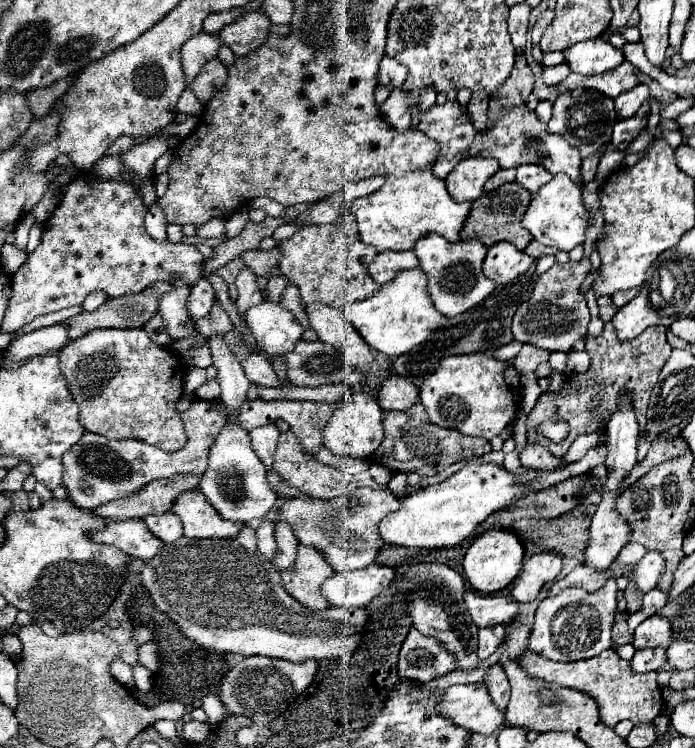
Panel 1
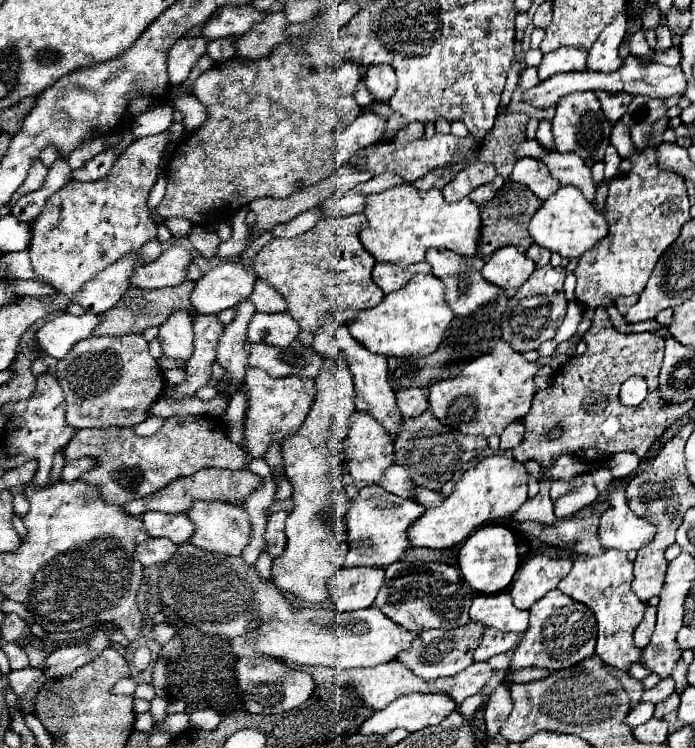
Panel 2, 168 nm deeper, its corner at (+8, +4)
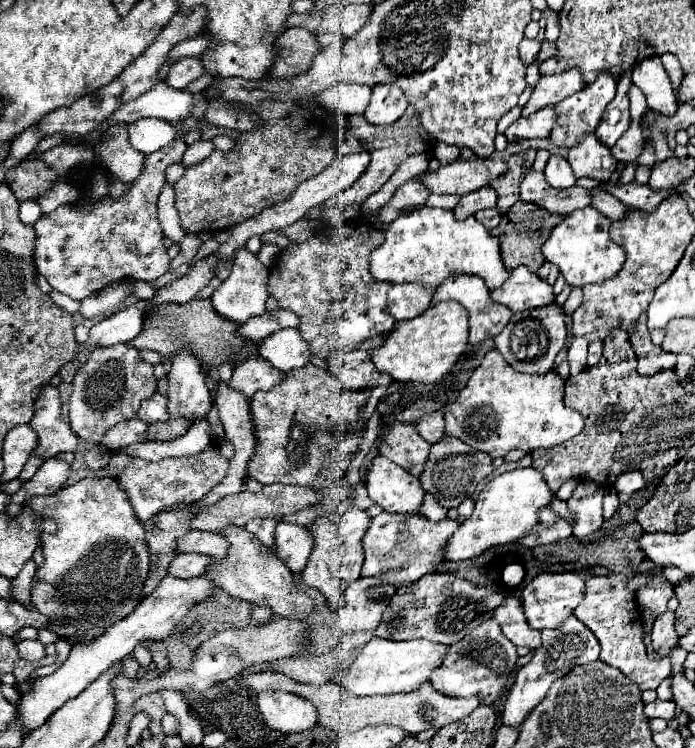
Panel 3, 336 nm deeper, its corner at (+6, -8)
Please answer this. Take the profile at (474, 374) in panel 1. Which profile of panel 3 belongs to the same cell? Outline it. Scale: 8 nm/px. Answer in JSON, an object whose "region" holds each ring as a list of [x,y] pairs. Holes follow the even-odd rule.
{"region":[[[493,349],[472,372],[468,386],[460,392],[456,402],[446,406],[444,428],[448,436],[462,440],[464,444],[486,452],[492,458],[504,458],[514,448],[522,448],[526,452],[550,448],[570,440],[584,426],[582,416],[562,404],[562,392],[564,380],[556,372],[542,376],[516,372]]]}

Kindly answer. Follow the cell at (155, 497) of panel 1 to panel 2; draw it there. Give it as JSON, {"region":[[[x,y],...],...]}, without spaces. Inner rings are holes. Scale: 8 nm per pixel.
{"region":[[[208,468],[208,470],[200,470],[188,478],[178,478],[174,482],[170,482],[166,488],[124,504],[124,512],[130,512],[132,516],[140,516],[144,512],[166,512],[166,514],[182,514],[188,508],[192,508],[192,504],[196,500],[212,500],[212,502],[246,502],[246,498],[258,488],[258,484],[262,484],[260,476],[252,474],[250,470],[242,468],[242,470],[220,470],[220,468]]]}

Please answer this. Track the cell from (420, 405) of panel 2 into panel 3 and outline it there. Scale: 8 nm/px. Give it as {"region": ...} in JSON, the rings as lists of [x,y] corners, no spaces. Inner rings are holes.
{"region":[[[428,412],[416,422],[416,430],[426,438],[430,444],[438,442],[444,436],[444,414],[438,412]]]}

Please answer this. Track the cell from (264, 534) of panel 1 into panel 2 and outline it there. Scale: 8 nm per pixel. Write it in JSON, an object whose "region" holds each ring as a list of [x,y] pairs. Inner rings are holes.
{"region":[[[266,552],[260,554],[260,558],[256,562],[256,572],[258,572],[260,580],[272,580],[272,558]]]}

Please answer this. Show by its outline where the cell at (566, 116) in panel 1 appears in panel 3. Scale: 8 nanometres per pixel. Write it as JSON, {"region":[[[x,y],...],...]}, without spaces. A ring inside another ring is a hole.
{"region":[[[594,132],[584,134],[576,146],[568,148],[568,162],[576,178],[590,176],[598,182],[606,182],[616,170],[616,160],[610,154],[610,148],[602,144]]]}

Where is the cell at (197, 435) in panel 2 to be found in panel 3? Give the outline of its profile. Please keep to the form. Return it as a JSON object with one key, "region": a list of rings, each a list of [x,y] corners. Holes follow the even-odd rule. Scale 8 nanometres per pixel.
{"region":[[[212,442],[206,450],[196,456],[182,458],[164,458],[160,462],[148,462],[142,458],[134,458],[130,466],[118,476],[120,488],[128,494],[132,510],[140,522],[146,522],[160,510],[170,508],[176,502],[198,502],[206,496],[214,486],[218,486],[228,472],[228,460],[218,452],[218,444]]]}

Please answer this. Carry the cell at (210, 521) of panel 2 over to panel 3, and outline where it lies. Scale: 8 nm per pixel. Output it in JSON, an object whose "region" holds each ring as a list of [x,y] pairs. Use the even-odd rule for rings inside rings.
{"region":[[[228,524],[220,532],[228,540],[228,554],[224,558],[212,558],[212,562],[206,568],[206,576],[222,590],[226,590],[230,596],[254,602],[254,604],[266,604],[272,608],[274,614],[284,618],[304,618],[310,614],[314,602],[304,596],[304,592],[296,590],[296,584],[292,580],[292,572],[282,564],[282,560],[262,542],[254,538],[254,534],[246,532],[246,528]]]}

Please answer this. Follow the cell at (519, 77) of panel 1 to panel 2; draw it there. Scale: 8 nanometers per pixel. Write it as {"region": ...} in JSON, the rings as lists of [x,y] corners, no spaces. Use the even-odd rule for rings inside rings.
{"region":[[[512,112],[498,114],[494,130],[482,142],[482,150],[478,154],[478,160],[494,164],[496,172],[504,180],[510,180],[512,166],[518,160],[516,144],[522,140],[522,136],[518,136],[518,132],[526,130],[526,122],[528,122],[526,114],[512,114]],[[512,138],[516,138],[518,142]]]}

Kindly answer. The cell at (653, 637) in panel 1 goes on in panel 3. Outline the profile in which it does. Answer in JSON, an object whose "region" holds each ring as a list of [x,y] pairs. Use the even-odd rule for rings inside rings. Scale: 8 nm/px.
{"region":[[[664,612],[662,616],[658,616],[654,620],[654,626],[652,626],[652,632],[650,632],[650,638],[652,638],[652,648],[658,656],[668,656],[670,648],[676,644],[678,640],[678,634],[674,630],[674,612]]]}

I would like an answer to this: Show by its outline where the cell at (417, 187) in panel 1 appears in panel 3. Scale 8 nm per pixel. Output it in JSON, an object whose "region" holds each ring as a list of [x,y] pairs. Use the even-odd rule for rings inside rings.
{"region":[[[418,206],[400,212],[384,230],[384,242],[370,254],[370,274],[386,282],[418,282],[424,286],[442,284],[452,274],[480,276],[490,290],[504,284],[510,272],[500,258],[500,242],[474,216],[456,220],[450,210]]]}

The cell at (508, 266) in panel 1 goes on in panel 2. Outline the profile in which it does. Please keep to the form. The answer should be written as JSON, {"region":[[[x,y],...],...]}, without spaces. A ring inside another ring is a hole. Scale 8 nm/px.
{"region":[[[514,246],[500,248],[486,260],[482,268],[484,280],[500,288],[520,288],[536,270],[536,264]]]}

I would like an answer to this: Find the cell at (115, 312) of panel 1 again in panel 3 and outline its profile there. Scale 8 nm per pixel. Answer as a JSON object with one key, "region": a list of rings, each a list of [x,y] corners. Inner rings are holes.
{"region":[[[194,298],[186,304],[156,304],[150,308],[150,312],[146,312],[140,334],[130,340],[128,346],[134,346],[136,350],[156,350],[168,358],[174,354],[174,350],[188,346],[198,356],[202,366],[210,364],[218,368],[222,362],[236,366],[250,356],[258,356],[258,344],[250,344],[240,338],[236,334],[236,328],[238,324],[222,320],[214,308],[210,308],[210,300]]]}

